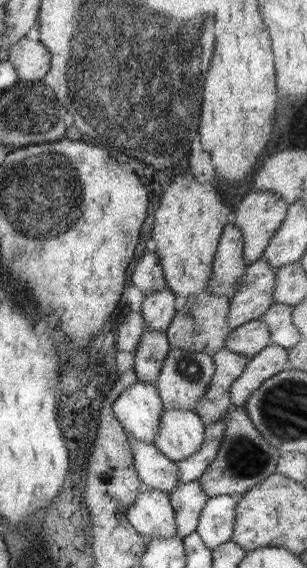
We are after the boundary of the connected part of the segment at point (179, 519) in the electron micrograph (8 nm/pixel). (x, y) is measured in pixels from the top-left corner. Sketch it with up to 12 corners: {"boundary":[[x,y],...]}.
{"boundary":[[197,479],[170,493],[177,534],[196,531],[209,497]]}

